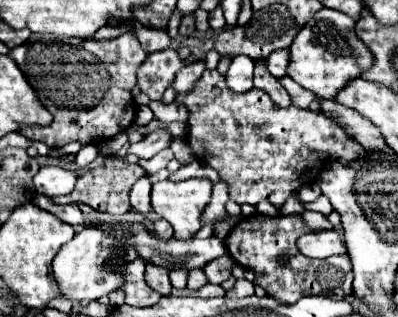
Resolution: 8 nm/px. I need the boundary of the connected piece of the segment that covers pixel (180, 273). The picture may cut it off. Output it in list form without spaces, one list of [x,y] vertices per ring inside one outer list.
[[[184,268],[173,269],[169,275],[172,286],[177,289],[186,288],[188,273]]]

